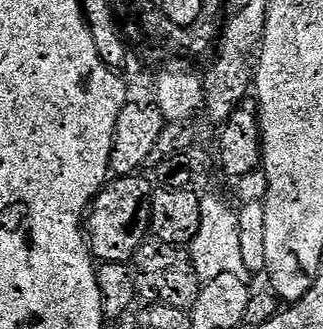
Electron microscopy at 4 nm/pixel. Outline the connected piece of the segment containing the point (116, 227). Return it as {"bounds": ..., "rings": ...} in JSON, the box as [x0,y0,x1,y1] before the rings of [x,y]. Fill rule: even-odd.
{"bounds":[85,176,153,263],"rings":[[[119,176],[108,181],[95,198],[93,209],[86,215],[85,233],[92,251],[97,252],[100,263],[130,263],[148,237],[151,228],[153,186],[139,177]]]}

